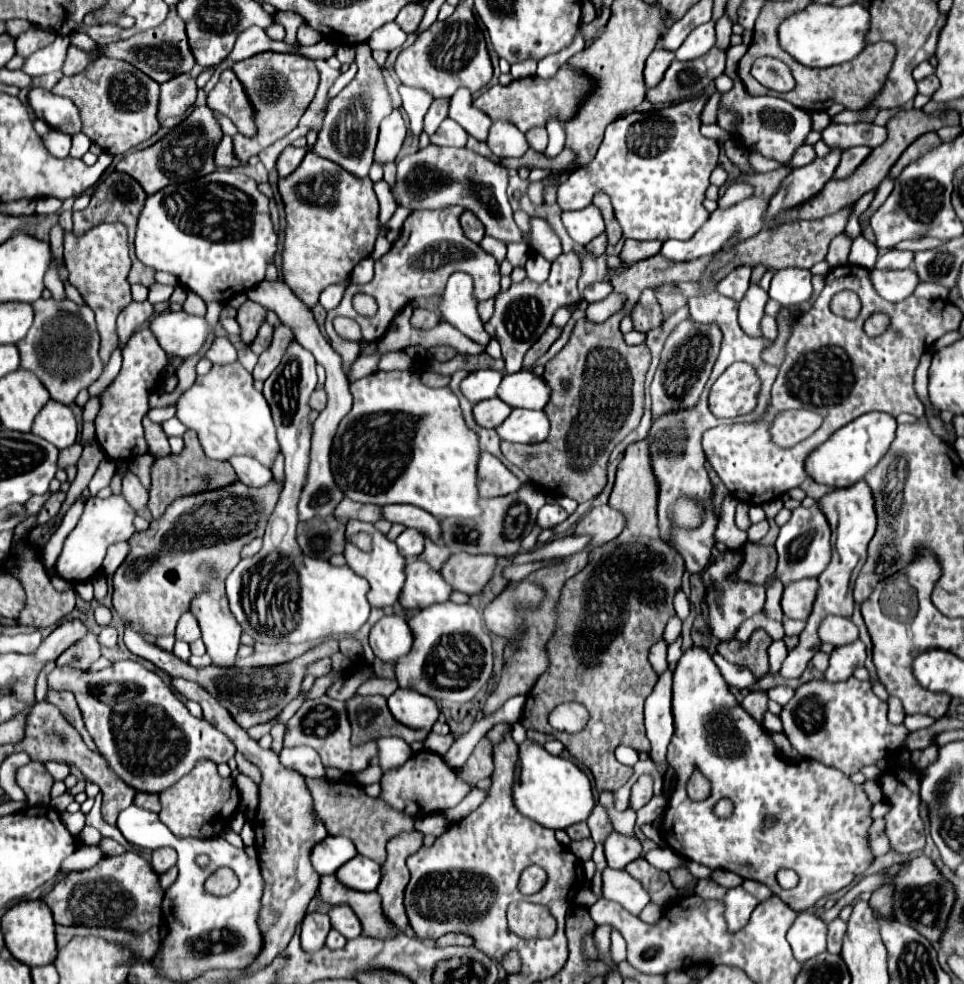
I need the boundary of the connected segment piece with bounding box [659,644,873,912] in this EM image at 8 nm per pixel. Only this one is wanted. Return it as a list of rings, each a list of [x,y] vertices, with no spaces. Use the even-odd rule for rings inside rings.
[[[689,646],[677,662],[673,672],[673,718],[675,734],[671,738],[667,760],[677,772],[677,782],[669,798],[669,806],[659,822],[659,834],[663,842],[673,848],[679,856],[695,860],[713,870],[729,870],[741,878],[757,880],[771,888],[785,904],[793,910],[803,912],[811,908],[819,898],[829,896],[845,886],[849,886],[855,876],[867,870],[873,856],[867,846],[867,828],[871,826],[867,800],[861,786],[853,784],[849,776],[835,768],[827,768],[815,760],[801,760],[799,764],[787,764],[777,756],[773,740],[763,732],[763,728],[739,706],[735,696],[727,690],[729,684],[719,674],[711,654],[703,646]],[[693,766],[711,782],[711,794],[703,802],[695,802],[687,796],[687,780]],[[719,798],[729,798],[733,802],[733,814],[729,818],[715,816],[713,808]],[[763,816],[775,816],[777,822],[771,828],[763,828]],[[779,868],[791,868],[799,876],[799,884],[791,890],[783,890],[775,874]]]

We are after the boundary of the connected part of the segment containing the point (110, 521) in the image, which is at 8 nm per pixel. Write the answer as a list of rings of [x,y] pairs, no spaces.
[[[123,494],[111,496],[107,500],[101,500],[97,496],[89,498],[85,502],[85,510],[83,510],[77,526],[73,528],[73,532],[67,536],[67,540],[63,544],[63,552],[55,566],[57,574],[71,584],[81,584],[81,582],[95,578],[101,572],[107,546],[121,542],[121,540],[129,540],[131,534],[135,532],[135,526],[133,526],[135,516],[137,516],[137,512],[129,506],[129,502],[123,498]]]

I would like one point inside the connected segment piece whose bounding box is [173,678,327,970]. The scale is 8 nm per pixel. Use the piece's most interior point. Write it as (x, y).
(286, 826)

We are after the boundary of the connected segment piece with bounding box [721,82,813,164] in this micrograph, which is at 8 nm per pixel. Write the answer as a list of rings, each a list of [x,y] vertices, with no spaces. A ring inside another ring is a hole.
[[[735,82],[733,90],[725,92],[721,96],[721,104],[733,106],[743,116],[739,134],[741,134],[741,140],[743,140],[745,148],[751,150],[751,152],[761,152],[763,156],[773,158],[773,160],[777,160],[781,164],[785,164],[785,162],[789,162],[793,158],[795,150],[805,144],[807,136],[813,130],[809,112],[799,110],[797,106],[793,106],[793,104],[781,100],[781,98],[749,96],[749,94],[745,94],[745,86],[741,82]]]

